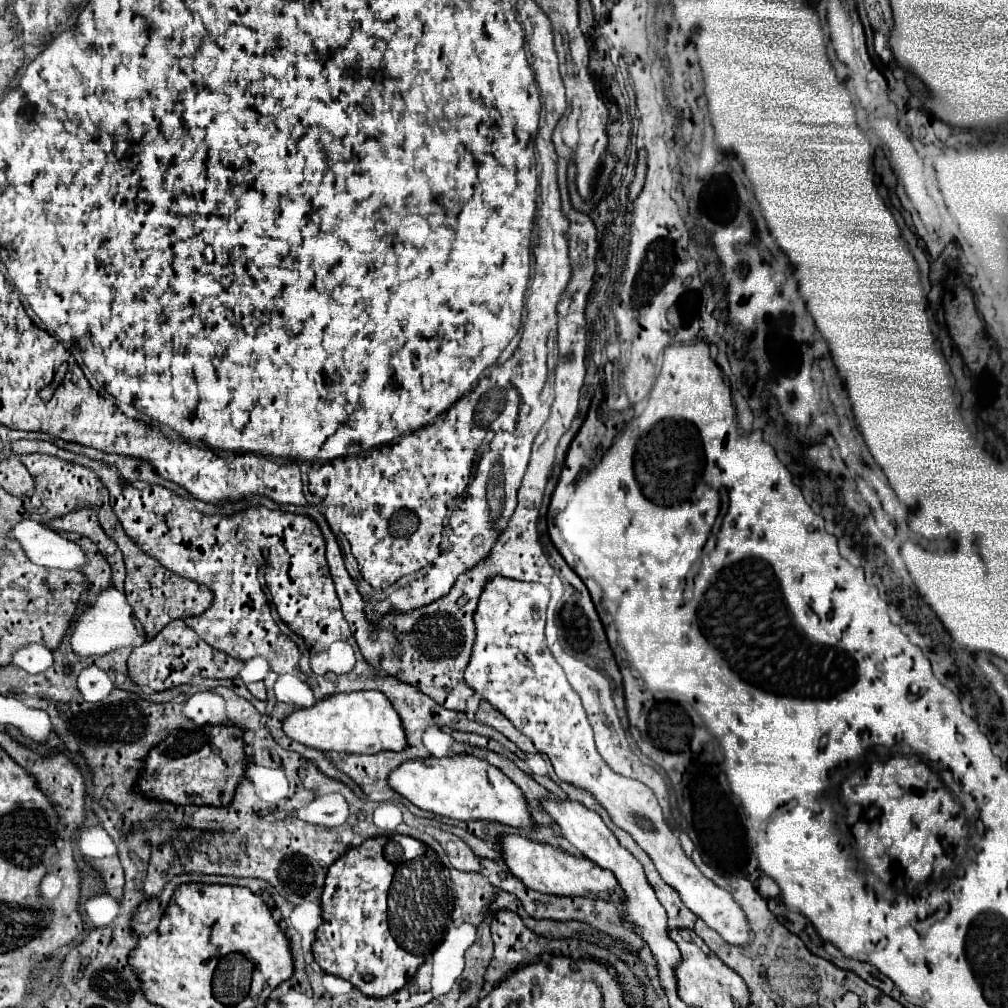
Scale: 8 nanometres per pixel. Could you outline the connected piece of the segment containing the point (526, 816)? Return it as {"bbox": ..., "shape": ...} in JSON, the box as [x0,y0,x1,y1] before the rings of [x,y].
{"bbox":[390,755,534,831],"shape":[[[454,755],[446,759],[428,757],[402,763],[390,773],[390,787],[412,801],[416,807],[460,821],[492,821],[524,831],[534,831],[530,805],[518,785],[502,775],[494,765],[472,755]]]}

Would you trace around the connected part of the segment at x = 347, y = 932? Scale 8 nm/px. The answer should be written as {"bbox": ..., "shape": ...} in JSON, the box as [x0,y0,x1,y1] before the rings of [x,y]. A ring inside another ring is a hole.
{"bbox":[312,835,426,997],"shape":[[[406,835],[368,839],[346,851],[330,867],[322,891],[322,915],[326,923],[316,933],[312,945],[314,957],[324,973],[350,981],[368,997],[386,997],[406,987],[426,961],[422,953],[406,953],[406,949],[394,941],[394,933],[390,933],[386,901],[394,873],[398,865],[406,861],[402,853],[418,853],[418,839],[406,841]],[[394,861],[398,861],[398,865],[394,865]]]}

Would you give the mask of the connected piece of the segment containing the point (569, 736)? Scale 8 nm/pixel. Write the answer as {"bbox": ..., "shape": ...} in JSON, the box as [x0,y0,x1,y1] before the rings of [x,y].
{"bbox":[464,577,754,947],"shape":[[[490,577],[490,581],[486,581],[474,614],[476,640],[470,663],[464,671],[466,685],[506,715],[516,729],[552,761],[552,767],[562,781],[580,791],[588,791],[594,801],[608,811],[612,821],[634,837],[654,861],[660,877],[680,893],[684,905],[692,913],[704,919],[706,925],[718,931],[730,945],[746,947],[754,933],[732,893],[706,879],[684,853],[678,837],[668,827],[654,793],[644,783],[612,771],[598,753],[582,701],[566,681],[564,669],[554,661],[544,639],[548,599],[550,593],[540,583],[524,583],[510,577]]]}

